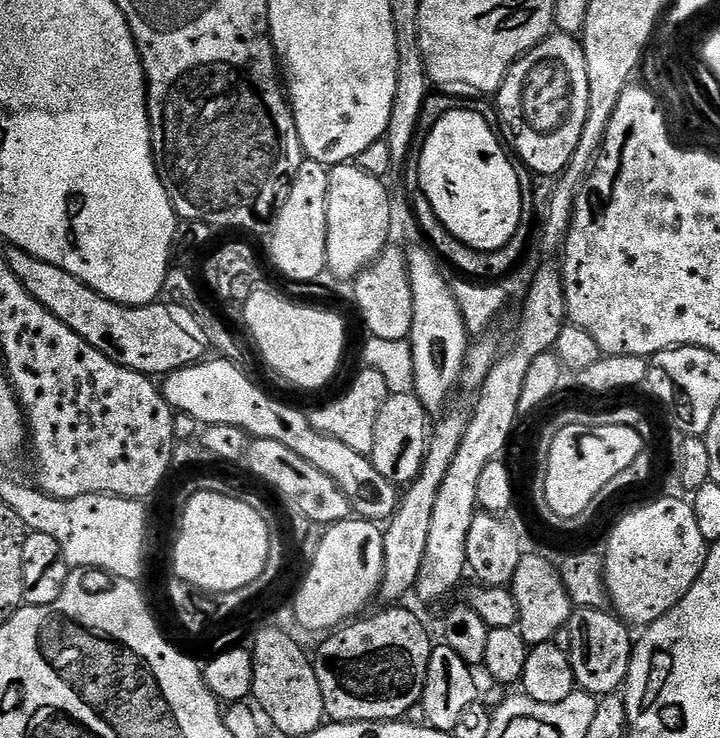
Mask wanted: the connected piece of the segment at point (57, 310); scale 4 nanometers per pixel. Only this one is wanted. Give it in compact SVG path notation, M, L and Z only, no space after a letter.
M9 247L6 255L10 270L22 282L22 286L26 286L26 290L30 290L30 294L34 298L38 298L38 302L42 302L42 306L46 306L46 310L50 310L50 314L54 314L54 318L64 322L70 330L74 330L74 334L78 334L78 338L90 342L90 346L94 346L94 350L106 354L106 358L118 362L123 368L143 372L149 378L160 378L167 373L175 372L178 368L186 368L189 364L197 363L205 355L205 341L191 327L183 328L176 321L175 314L177 315L177 313L167 303L153 302L142 306L119 304L90 290L90 286L86 286L78 278L74 278L74 274L70 274L50 262L42 262L20 248Z

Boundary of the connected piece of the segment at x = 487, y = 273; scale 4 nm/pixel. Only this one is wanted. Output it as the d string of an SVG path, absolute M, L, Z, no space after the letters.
M518 171L518 182L522 190L522 218L518 222L518 230L514 230L514 238L510 238L510 242L506 242L506 246L502 246L493 252L474 250L470 246L458 242L458 238L451 236L442 226L442 222L438 222L438 218L434 214L434 206L430 206L430 202L424 196L423 192L413 190L413 192L409 194L408 200L412 203L412 212L416 215L417 226L424 231L425 238L429 240L427 243L430 245L431 251L435 253L445 265L448 263L450 267L457 268L457 270L460 271L457 273L459 273L461 277L471 278L476 282L500 282L505 279L503 276L523 258L524 251L528 248L528 239L532 236L532 219L536 216L536 196L532 193L532 179L534 179L534 176L531 171Z

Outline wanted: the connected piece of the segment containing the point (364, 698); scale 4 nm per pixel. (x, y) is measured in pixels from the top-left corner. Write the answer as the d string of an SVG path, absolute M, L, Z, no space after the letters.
M388 606L385 607L388 608L385 612L380 612L377 616L365 615L363 618L357 619L355 622L345 623L343 627L339 630L333 631L331 635L327 637L329 640L317 650L316 656L314 652L314 663L316 665L316 673L318 674L318 686L322 686L322 702L324 703L324 711L329 721L347 722L350 720L399 720L407 717L407 712L410 711L415 704L417 707L417 705L421 703L424 694L426 674L428 673L428 663L430 662L430 654L434 647L434 641L428 637L428 632L424 629L423 622L420 621L414 613L407 612L406 609L400 607L404 606Z

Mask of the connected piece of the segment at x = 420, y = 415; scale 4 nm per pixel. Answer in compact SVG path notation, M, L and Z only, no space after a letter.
M413 393L389 395L378 410L374 422L374 446L370 459L378 474L382 474L382 478L386 478L392 484L407 486L420 472L430 435L430 420L424 416L427 416L426 410Z

